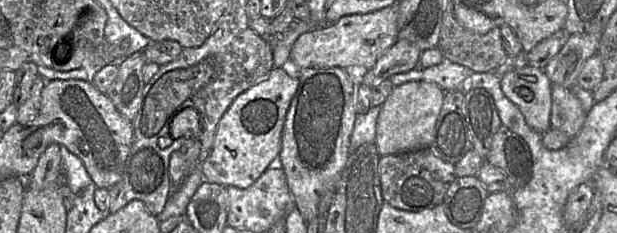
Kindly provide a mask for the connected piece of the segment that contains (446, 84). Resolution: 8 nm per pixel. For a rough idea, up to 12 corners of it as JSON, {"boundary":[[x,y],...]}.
{"boundary":[[444,59],[389,77],[394,87],[409,81],[435,82],[444,91],[461,90],[473,71]]}

